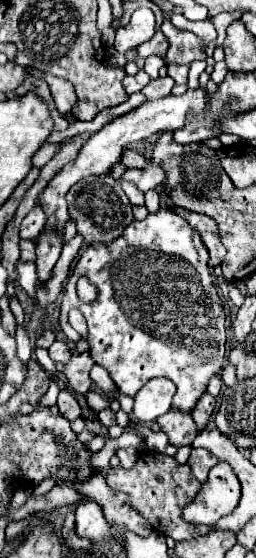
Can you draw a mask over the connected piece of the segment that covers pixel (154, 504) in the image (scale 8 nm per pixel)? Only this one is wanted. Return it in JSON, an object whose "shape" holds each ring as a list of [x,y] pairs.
{"shape":[[[153,449],[141,451],[133,469],[111,467],[107,475],[107,483],[117,491],[127,493],[131,497],[131,505],[151,523],[151,527],[159,533],[173,537],[175,541],[195,539],[211,531],[211,527],[207,525],[191,525],[183,519],[183,507],[195,499],[201,485],[197,483],[195,477],[191,477],[187,465],[179,465],[173,457],[165,453],[159,453]]]}

